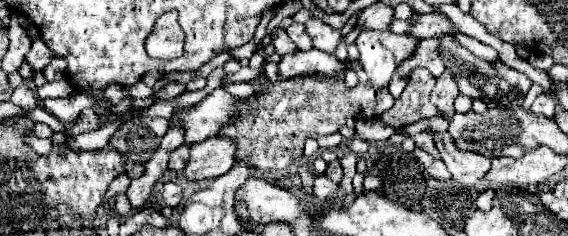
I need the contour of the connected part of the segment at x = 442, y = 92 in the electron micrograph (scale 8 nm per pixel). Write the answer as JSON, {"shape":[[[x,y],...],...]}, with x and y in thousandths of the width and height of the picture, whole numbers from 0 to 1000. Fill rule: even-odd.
{"shape":[[[785,297],[778,322],[768,331],[768,364],[757,398],[761,441],[782,483],[785,508],[792,508],[799,492],[799,424],[806,407],[806,364],[799,322]]]}

